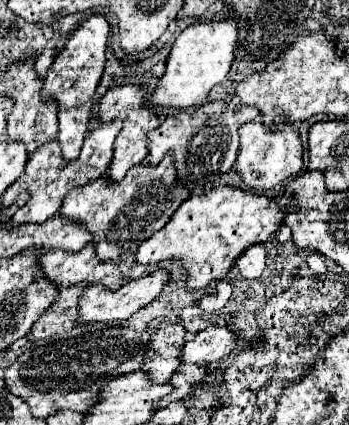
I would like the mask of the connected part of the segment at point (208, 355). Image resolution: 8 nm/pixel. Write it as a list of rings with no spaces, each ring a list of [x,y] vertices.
[[[207,327],[201,333],[187,333],[183,345],[183,361],[187,363],[213,363],[225,359],[237,347],[239,335],[229,327]]]

